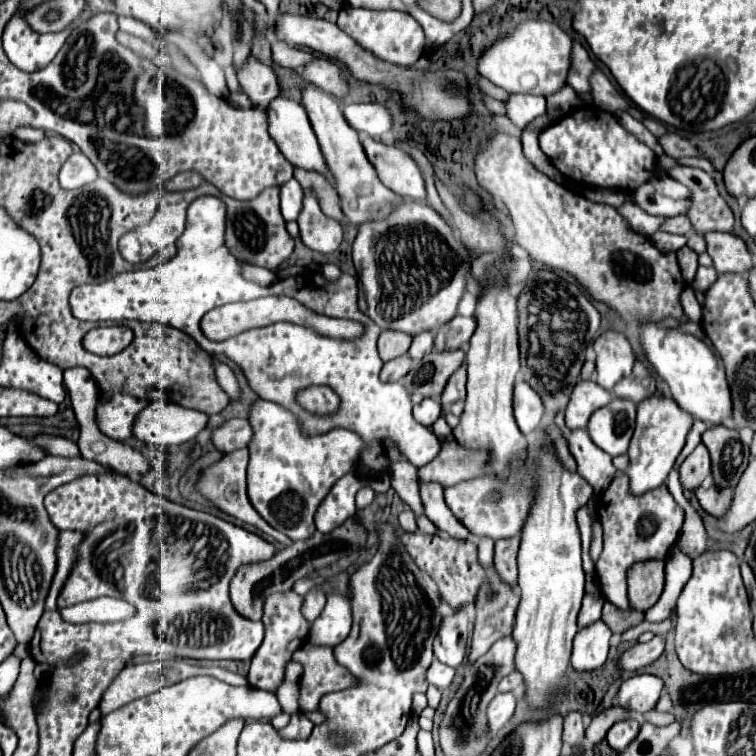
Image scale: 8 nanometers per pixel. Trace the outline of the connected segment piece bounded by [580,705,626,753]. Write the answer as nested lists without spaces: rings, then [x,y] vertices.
[[[614,705],[612,709],[606,709],[606,711],[602,711],[600,715],[592,717],[592,723],[588,725],[586,737],[584,737],[584,741],[582,741],[580,747],[582,747],[586,753],[592,753],[594,747],[606,737],[608,729],[610,729],[614,723],[618,723],[624,713],[626,713],[626,711],[624,711],[622,707],[616,707],[616,705]]]

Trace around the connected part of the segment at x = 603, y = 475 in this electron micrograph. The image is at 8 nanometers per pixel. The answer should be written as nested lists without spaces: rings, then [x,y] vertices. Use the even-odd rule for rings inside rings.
[[[558,413],[556,425],[564,431],[564,437],[568,439],[570,453],[578,463],[578,473],[594,487],[594,493],[602,493],[602,489],[610,485],[616,473],[612,457],[604,453],[600,447],[596,447],[586,431],[570,431],[564,425],[564,413]]]

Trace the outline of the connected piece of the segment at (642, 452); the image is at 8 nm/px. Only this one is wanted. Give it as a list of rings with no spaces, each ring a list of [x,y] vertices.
[[[650,397],[638,405],[638,417],[636,417],[636,429],[634,437],[630,441],[628,457],[630,465],[626,469],[626,475],[630,479],[630,493],[634,497],[644,495],[652,489],[658,489],[668,479],[670,471],[676,467],[676,459],[686,443],[686,435],[692,427],[694,417],[686,411],[682,411],[672,399],[668,397]]]

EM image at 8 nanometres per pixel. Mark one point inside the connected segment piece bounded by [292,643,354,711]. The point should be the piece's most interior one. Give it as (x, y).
(322, 674)

